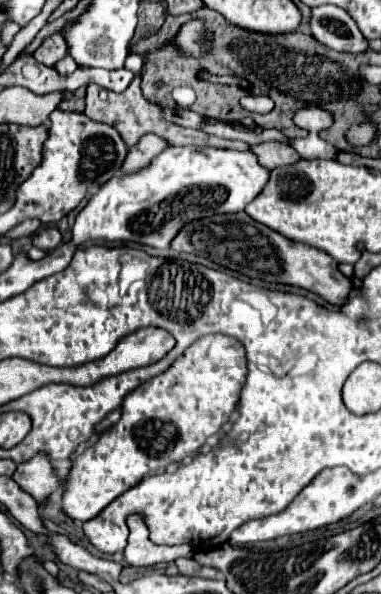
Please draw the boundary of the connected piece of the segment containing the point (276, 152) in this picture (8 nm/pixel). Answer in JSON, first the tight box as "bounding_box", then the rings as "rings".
{"bounding_box":[251,140,301,170],"rings":[[[271,140],[271,142],[261,142],[261,144],[253,144],[251,146],[251,152],[257,154],[257,160],[273,170],[273,168],[279,168],[279,166],[285,166],[285,164],[293,164],[297,162],[297,158],[301,158],[293,146],[289,144],[283,144],[283,142],[277,142],[277,140]]]}

